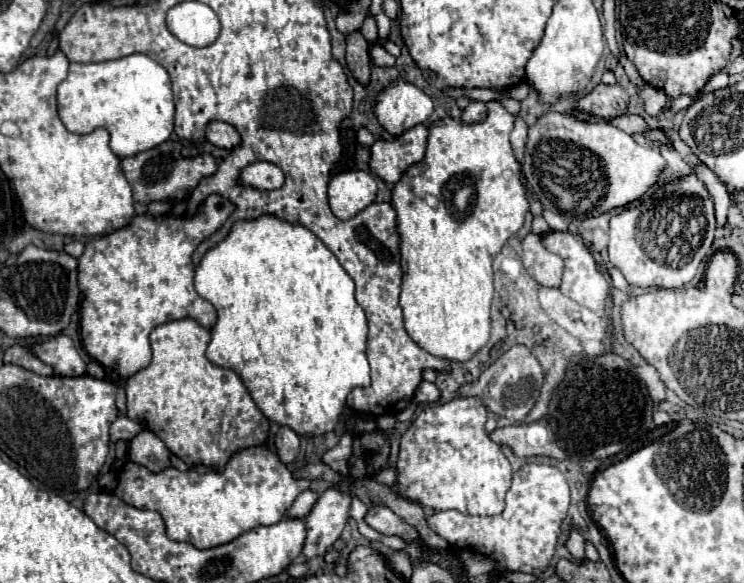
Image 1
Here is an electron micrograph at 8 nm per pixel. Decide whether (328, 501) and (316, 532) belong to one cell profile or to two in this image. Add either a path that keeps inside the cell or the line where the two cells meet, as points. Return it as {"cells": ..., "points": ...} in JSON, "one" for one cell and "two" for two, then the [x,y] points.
{"cells":"one","points":[[323,506]]}

